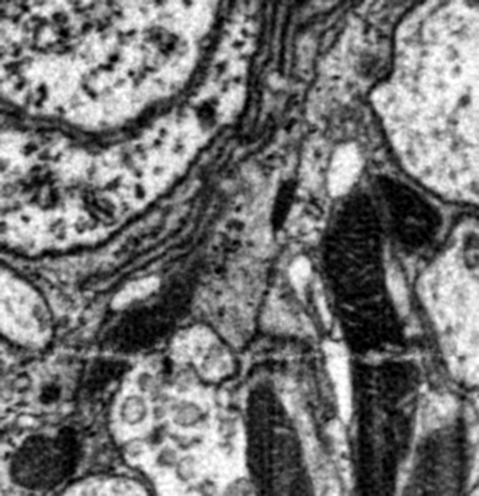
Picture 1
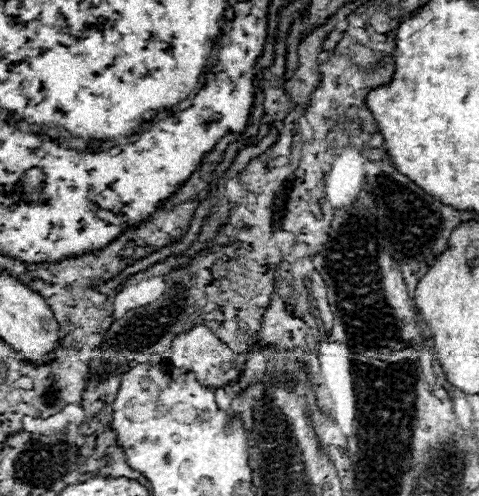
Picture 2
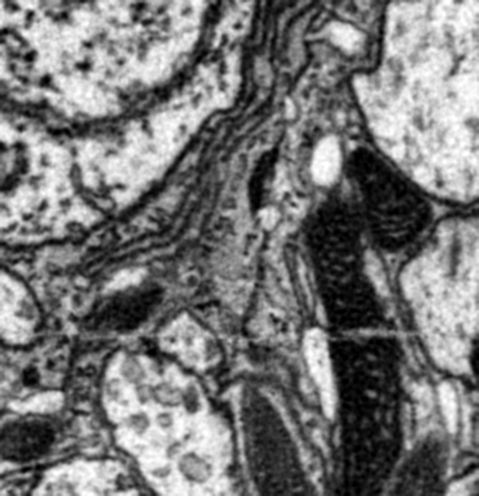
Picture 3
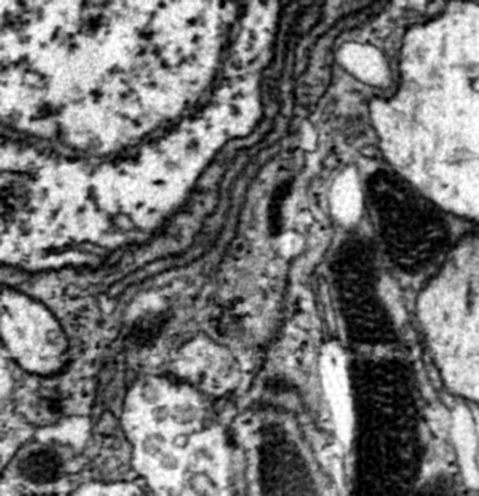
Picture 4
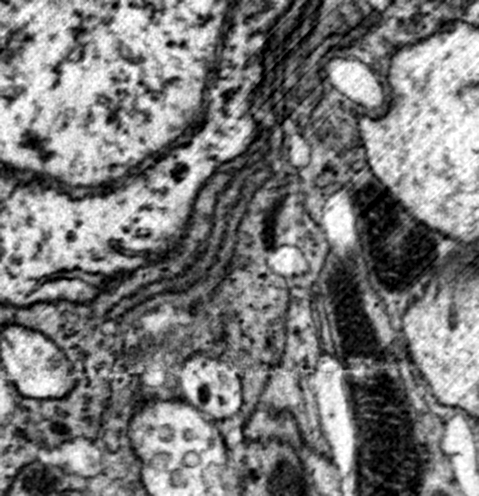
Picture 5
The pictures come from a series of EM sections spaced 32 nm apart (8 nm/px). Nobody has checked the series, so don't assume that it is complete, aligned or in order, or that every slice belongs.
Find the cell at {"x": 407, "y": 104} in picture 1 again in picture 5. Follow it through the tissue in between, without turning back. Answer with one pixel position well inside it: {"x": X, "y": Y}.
{"x": 463, "y": 133}

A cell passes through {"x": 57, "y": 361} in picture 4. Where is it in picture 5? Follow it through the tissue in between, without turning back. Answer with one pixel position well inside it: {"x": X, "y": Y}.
{"x": 29, "y": 358}

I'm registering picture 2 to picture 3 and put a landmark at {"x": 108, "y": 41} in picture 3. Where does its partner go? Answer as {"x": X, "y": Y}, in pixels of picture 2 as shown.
{"x": 119, "y": 70}

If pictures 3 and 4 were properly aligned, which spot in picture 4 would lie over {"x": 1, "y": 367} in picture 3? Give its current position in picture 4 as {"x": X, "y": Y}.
{"x": 23, "y": 390}

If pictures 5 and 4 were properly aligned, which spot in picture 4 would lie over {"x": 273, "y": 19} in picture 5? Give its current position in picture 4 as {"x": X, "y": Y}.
{"x": 291, "y": 6}

